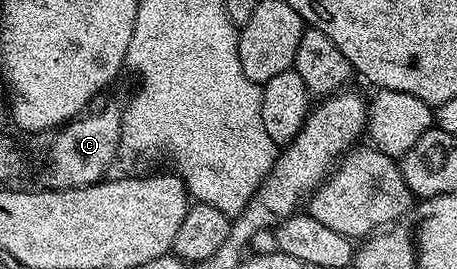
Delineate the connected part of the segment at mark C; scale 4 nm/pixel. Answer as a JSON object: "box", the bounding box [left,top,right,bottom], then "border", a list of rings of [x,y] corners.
{"box":[46,108,122,189],"border":[[[102,108],[99,112],[92,112],[79,115],[57,129],[48,151],[50,161],[46,164],[47,189],[83,188],[99,183],[107,175],[105,172],[109,170],[110,163],[120,156],[122,112],[114,108]]]}

